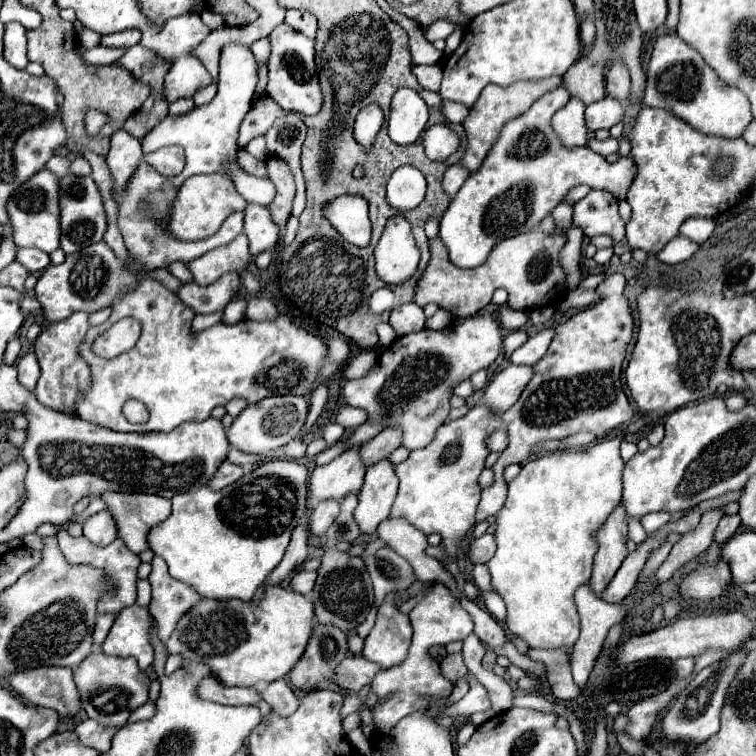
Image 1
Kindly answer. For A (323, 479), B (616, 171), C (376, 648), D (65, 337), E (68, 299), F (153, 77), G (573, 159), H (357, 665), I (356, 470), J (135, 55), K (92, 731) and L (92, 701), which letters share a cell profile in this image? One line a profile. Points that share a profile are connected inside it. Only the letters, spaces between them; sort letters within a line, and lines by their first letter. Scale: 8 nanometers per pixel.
A I
B G
C
D
E
F J
H
K
L

